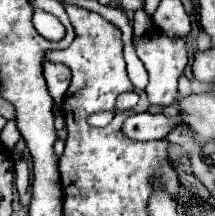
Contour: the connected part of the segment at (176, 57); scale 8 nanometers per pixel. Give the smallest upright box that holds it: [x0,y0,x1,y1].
[135,30,189,106]

